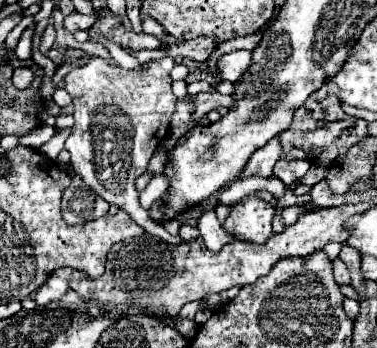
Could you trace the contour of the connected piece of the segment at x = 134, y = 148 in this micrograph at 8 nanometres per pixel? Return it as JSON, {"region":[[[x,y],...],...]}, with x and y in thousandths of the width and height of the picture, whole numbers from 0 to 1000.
{"region":[[[247,164],[231,187],[178,210],[167,233],[172,261],[194,284],[199,359],[172,405],[172,428],[188,440],[199,497],[247,549],[337,606],[390,670],[448,701],[475,704],[488,695],[480,681],[448,675],[432,647],[411,641],[395,624],[395,606],[369,589],[369,555],[358,543],[358,514],[385,491],[422,417],[416,388],[443,388],[464,325],[469,279],[454,267],[459,227],[448,221],[459,187],[464,175],[454,164],[432,164],[385,181],[374,198],[321,198],[289,187],[268,164]]]}

